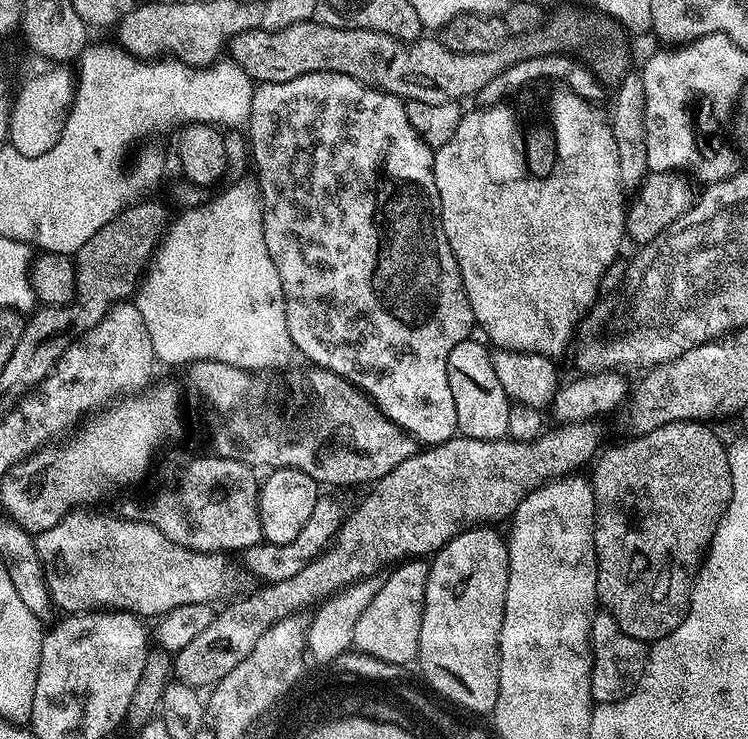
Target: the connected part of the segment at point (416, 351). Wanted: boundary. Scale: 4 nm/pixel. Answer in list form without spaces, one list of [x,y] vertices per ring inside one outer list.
[[[372,88],[372,94],[377,96],[370,96],[372,98],[372,104],[374,108],[370,108],[372,112],[368,114],[368,124],[364,124],[364,134],[348,134],[346,136],[346,144],[348,146],[340,146],[340,148],[328,148],[328,146],[302,146],[302,144],[294,144],[298,140],[288,140],[290,136],[284,136],[284,132],[280,132],[280,136],[274,138],[274,128],[260,128],[260,132],[256,134],[256,128],[254,128],[254,138],[250,141],[250,160],[254,165],[256,164],[256,173],[254,173],[254,179],[257,184],[260,185],[260,203],[264,206],[264,237],[266,238],[266,250],[270,250],[270,258],[274,258],[274,266],[278,266],[278,278],[282,278],[282,294],[284,295],[284,313],[286,314],[286,326],[288,327],[288,333],[292,339],[293,349],[297,353],[300,352],[309,360],[310,363],[316,364],[317,369],[333,372],[339,376],[345,376],[350,383],[359,388],[365,396],[372,399],[373,404],[380,409],[382,414],[386,414],[388,418],[394,421],[405,432],[411,433],[418,442],[423,445],[431,446],[433,444],[441,444],[447,440],[452,439],[457,435],[456,430],[456,415],[454,414],[454,394],[450,394],[450,378],[448,377],[448,355],[450,350],[454,350],[454,346],[458,346],[458,342],[469,339],[474,332],[474,321],[472,318],[472,307],[470,302],[466,298],[466,290],[464,289],[464,283],[460,277],[460,271],[458,270],[458,262],[454,258],[454,254],[450,250],[450,242],[446,242],[446,234],[444,233],[444,227],[440,221],[440,199],[438,198],[438,186],[436,185],[436,179],[434,178],[434,149],[423,140],[423,138],[416,132],[414,126],[410,124],[410,119],[407,117],[407,110],[405,108],[405,101],[401,97],[390,94],[389,92],[381,92],[379,88]]]

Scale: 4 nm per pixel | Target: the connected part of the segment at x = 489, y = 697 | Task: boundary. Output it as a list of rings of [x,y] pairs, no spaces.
[[[492,526],[474,527],[455,536],[431,557],[422,614],[420,651],[424,668],[427,668],[426,675],[431,676],[437,688],[475,708],[488,708],[500,693],[500,649],[495,644],[500,640],[502,614],[506,606],[508,546],[505,537],[496,531]]]

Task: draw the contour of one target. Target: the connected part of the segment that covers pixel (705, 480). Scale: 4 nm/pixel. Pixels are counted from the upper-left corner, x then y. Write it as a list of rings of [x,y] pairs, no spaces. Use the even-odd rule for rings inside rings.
[[[694,420],[674,422],[658,430],[633,435],[633,440],[625,444],[605,447],[595,457],[596,469],[590,475],[590,483],[591,495],[596,499],[596,599],[599,607],[608,612],[630,638],[655,642],[674,631],[686,618],[692,584],[732,500],[726,444],[708,428],[711,427],[707,423]]]

